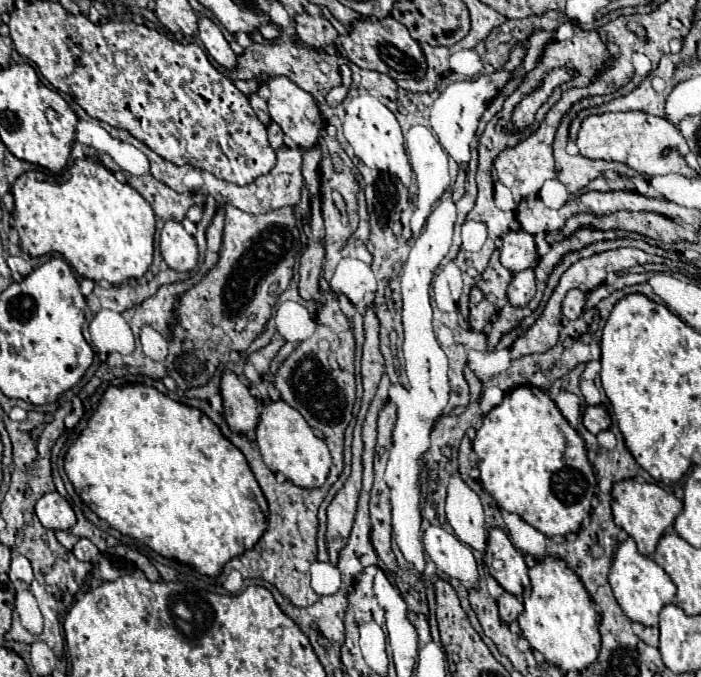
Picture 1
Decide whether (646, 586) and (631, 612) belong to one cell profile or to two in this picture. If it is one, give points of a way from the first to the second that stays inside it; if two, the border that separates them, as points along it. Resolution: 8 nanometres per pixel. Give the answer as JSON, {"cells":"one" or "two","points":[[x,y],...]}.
{"cells":"one","points":[[648,603]]}

